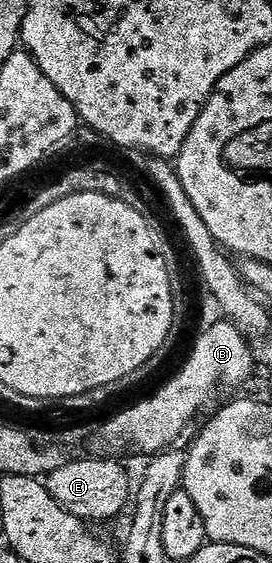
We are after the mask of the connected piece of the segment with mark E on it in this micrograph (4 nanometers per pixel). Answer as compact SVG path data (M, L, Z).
M115 457L94 458L72 458L65 465L61 465L61 469L53 469L53 473L45 477L53 501L57 501L57 505L61 505L65 513L73 513L73 517L92 524L117 518L126 507L128 510L133 499L133 479L131 483L126 469L119 464L122 462Z

